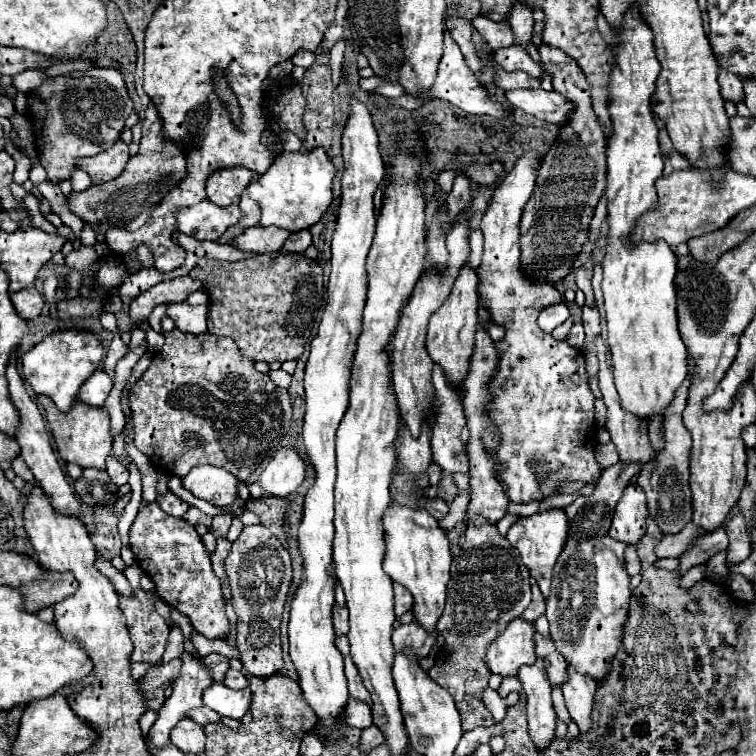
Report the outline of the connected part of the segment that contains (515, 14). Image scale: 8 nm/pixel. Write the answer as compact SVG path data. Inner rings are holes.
M518 1L512 9L512 17L510 17L510 27L516 33L516 43L520 45L528 45L528 41L532 39L532 27L534 27L534 17L532 17L532 9Z

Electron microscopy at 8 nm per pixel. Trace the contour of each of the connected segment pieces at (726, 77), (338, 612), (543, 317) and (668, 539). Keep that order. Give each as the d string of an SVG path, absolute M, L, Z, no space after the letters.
M720 69L718 71L718 83L720 83L720 89L722 89L722 97L726 101L732 101L732 103L738 103L744 99L744 91L742 91L742 81L734 75L730 75L728 71Z
M334 605L334 631L336 635L346 635L348 633L348 609Z
M560 301L558 305L550 305L550 307L546 307L546 309L540 311L540 315L538 315L538 325L540 325L542 331L552 333L552 331L554 331L560 323L564 323L568 317L570 317L568 305L566 305L564 301Z
M688 523L680 533L676 533L676 535L666 535L660 543L658 543L658 547L654 549L654 553L658 555L658 559L664 559L664 557L678 557L678 555L682 555L688 547L690 547L690 543L696 539L696 537L702 537L702 535L706 535L700 527L696 527L694 523Z

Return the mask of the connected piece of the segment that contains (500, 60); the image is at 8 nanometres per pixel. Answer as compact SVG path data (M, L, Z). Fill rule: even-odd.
M512 45L512 47L504 47L504 49L498 49L496 51L496 63L506 69L506 71L526 71L530 77L534 79L542 79L544 77L544 71L538 67L538 63L526 53L524 47L518 47L518 45Z

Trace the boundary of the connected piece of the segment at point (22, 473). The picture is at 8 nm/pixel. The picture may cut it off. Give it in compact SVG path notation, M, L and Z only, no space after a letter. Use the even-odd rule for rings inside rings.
M16 457L16 459L12 461L12 471L14 471L18 477L22 477L26 483L32 483L32 481L34 481L32 471L26 467L26 463L22 461L22 457Z

